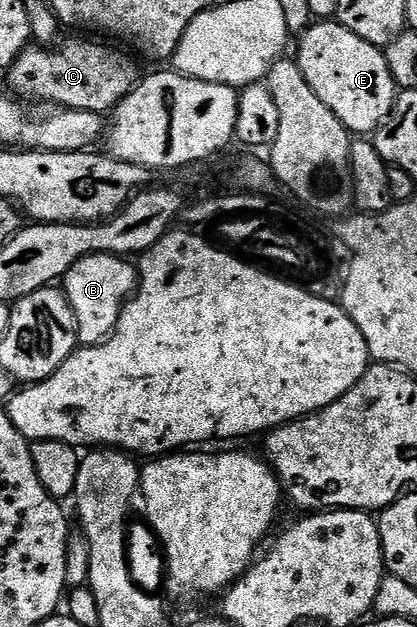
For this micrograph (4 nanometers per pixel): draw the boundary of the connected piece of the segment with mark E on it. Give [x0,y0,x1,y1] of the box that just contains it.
[294,21,398,137]

